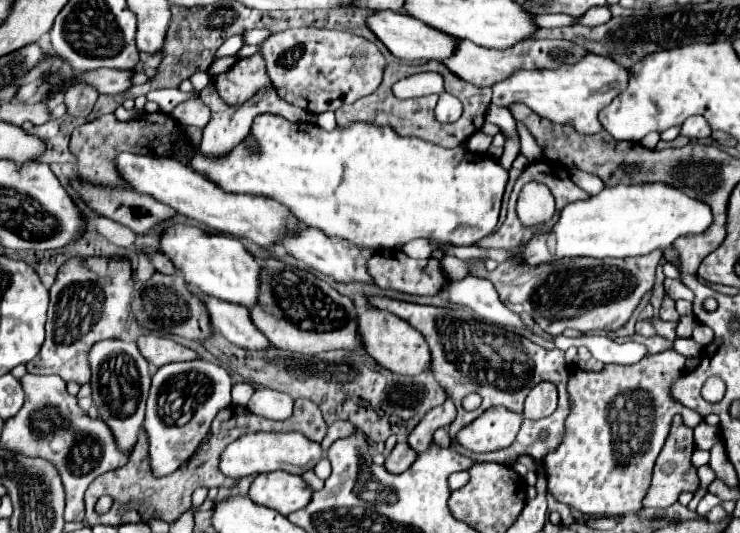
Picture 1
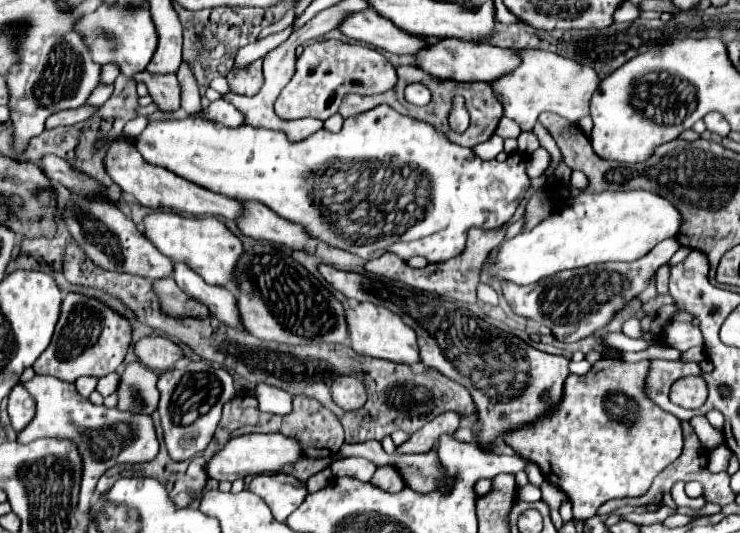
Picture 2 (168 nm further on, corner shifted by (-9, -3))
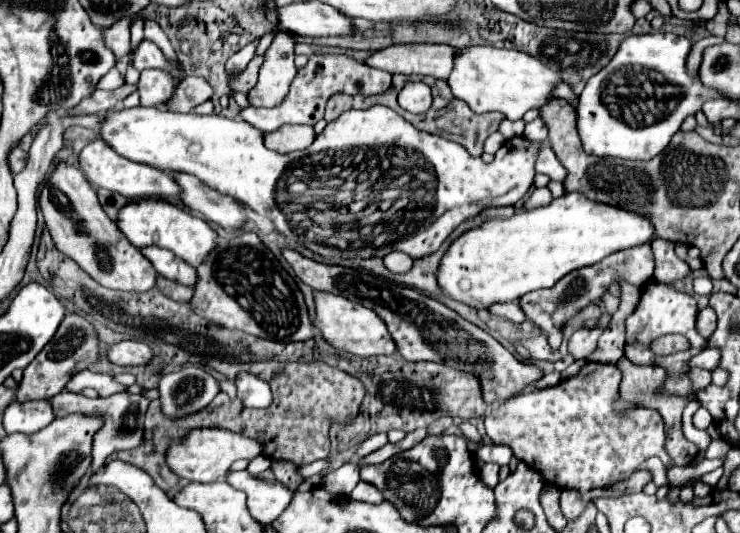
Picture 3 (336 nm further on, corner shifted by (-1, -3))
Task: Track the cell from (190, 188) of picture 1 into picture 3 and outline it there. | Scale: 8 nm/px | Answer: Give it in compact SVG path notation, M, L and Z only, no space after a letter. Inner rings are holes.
M95 140L91 144L87 144L79 156L77 156L81 170L87 178L87 182L93 188L107 188L111 192L119 192L129 200L137 200L137 198L163 198L163 196L179 196L179 186L175 184L173 178L169 178L167 172L151 168L147 164L137 164L131 160L121 158L119 154L115 154L115 150L109 150L109 146L103 140Z

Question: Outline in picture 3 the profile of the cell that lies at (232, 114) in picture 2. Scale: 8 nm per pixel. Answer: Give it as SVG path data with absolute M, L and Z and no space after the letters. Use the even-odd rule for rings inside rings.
M313 54L305 68L301 68L291 84L291 90L281 106L271 110L257 110L253 106L241 110L241 118L263 132L275 132L285 124L309 124L315 126L325 116L327 100L333 94L363 94L373 96L391 88L391 74L385 70L369 68L363 62L357 62L343 54Z

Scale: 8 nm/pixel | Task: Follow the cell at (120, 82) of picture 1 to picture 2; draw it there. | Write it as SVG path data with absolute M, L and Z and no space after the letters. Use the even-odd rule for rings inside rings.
M147 70L137 72L133 80L143 82L149 88L149 94L161 110L177 112L179 110L179 82L175 74L149 74Z

